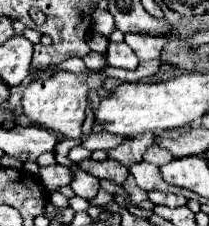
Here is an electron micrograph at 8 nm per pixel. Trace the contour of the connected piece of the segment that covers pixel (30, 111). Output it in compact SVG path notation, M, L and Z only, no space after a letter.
M56 71L48 79L32 81L24 89L22 105L24 115L38 123L40 127L46 127L54 133L60 133L64 137L80 137L80 127L86 119L86 99L90 91L96 91L98 87L104 87L104 81L108 77L104 73L86 71L86 73L72 73L72 71Z

